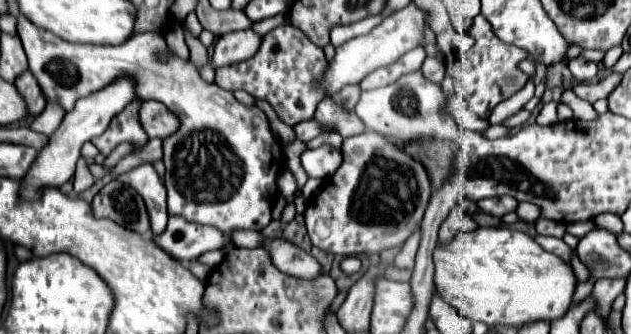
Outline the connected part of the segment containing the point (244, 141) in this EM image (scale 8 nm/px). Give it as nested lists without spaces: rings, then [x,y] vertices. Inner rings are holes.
[[[22,16],[18,18],[18,32],[28,56],[30,72],[38,80],[38,86],[42,90],[42,96],[46,98],[46,104],[58,104],[64,112],[70,112],[78,98],[84,98],[86,94],[94,94],[110,86],[122,74],[126,74],[134,80],[134,92],[138,94],[138,98],[158,100],[168,110],[178,114],[180,118],[178,132],[164,140],[164,166],[166,166],[164,186],[168,190],[170,214],[184,216],[190,222],[218,226],[226,234],[230,234],[234,228],[260,232],[262,228],[270,224],[272,220],[270,212],[278,198],[276,176],[280,174],[284,162],[282,162],[280,144],[276,142],[272,128],[268,124],[268,118],[260,108],[246,108],[234,98],[232,92],[222,90],[216,84],[204,82],[198,70],[194,68],[194,64],[190,60],[182,60],[180,56],[172,54],[164,38],[154,32],[136,34],[118,46],[70,44],[50,36],[42,28],[36,28],[30,20]]]

